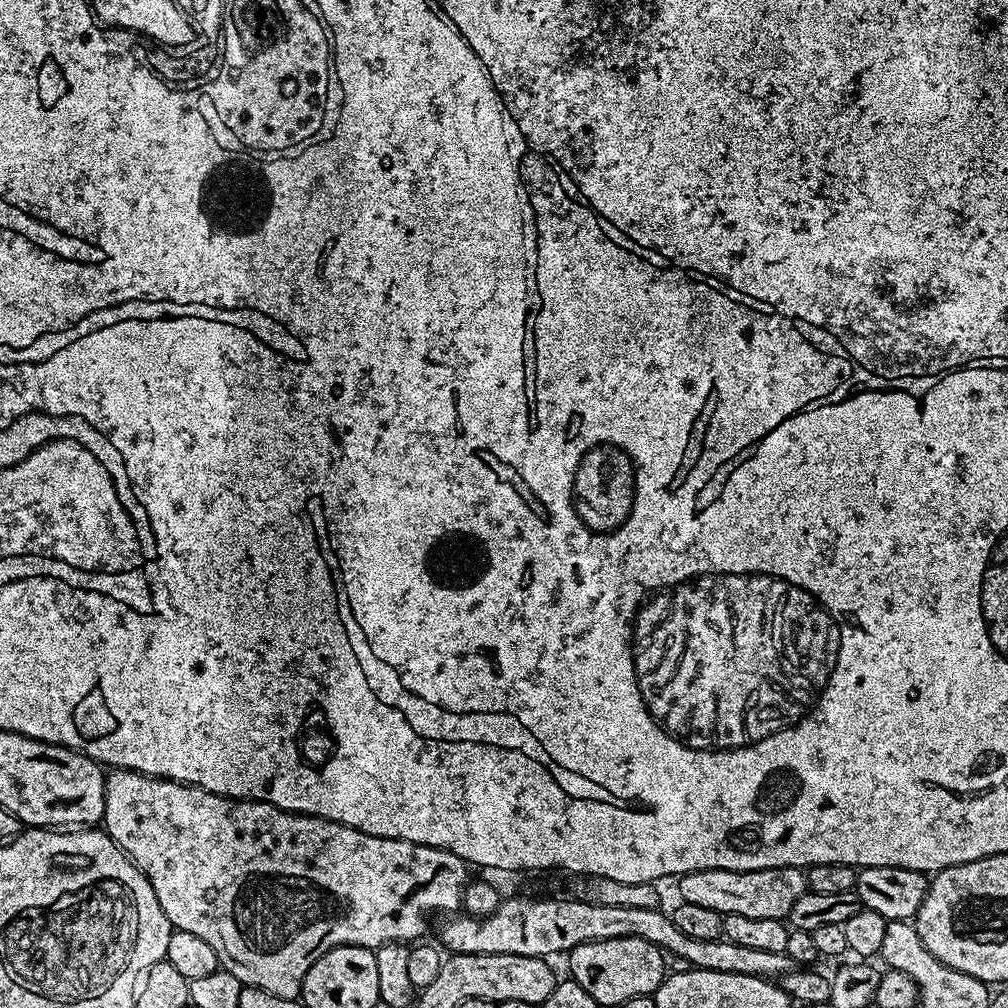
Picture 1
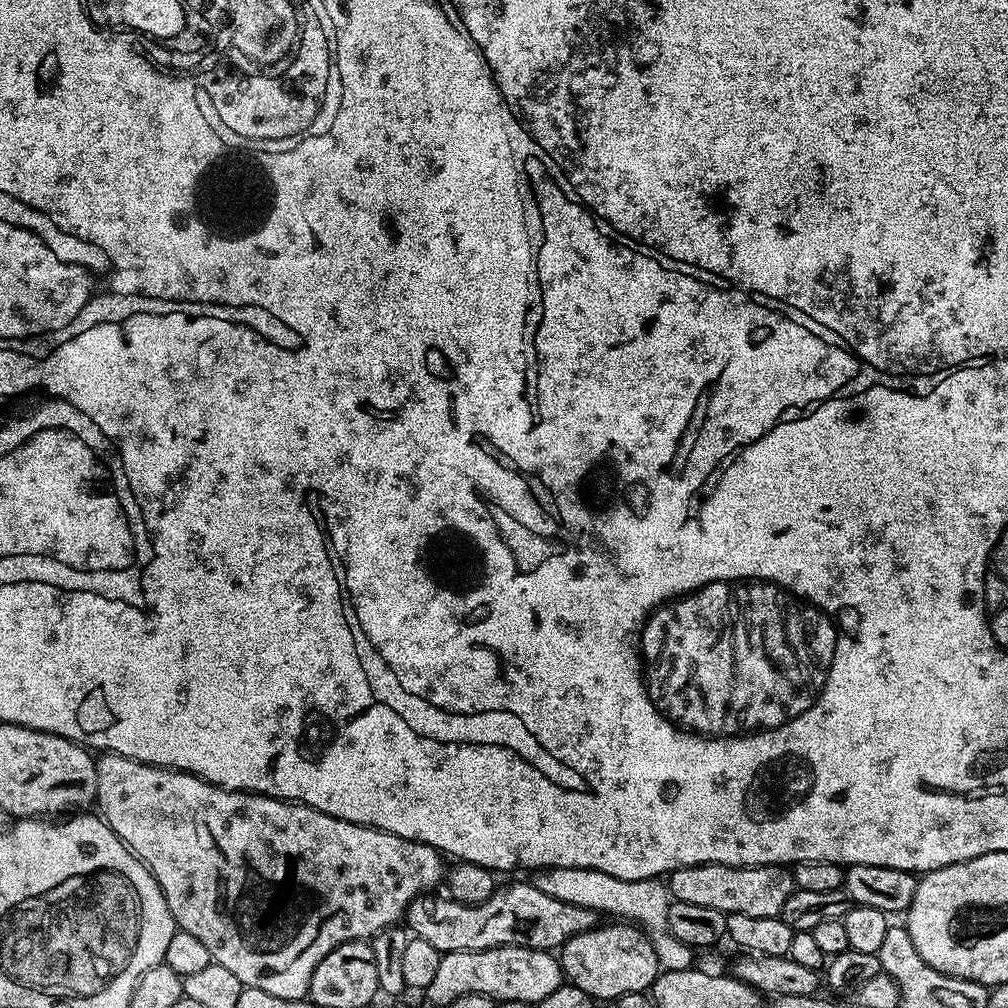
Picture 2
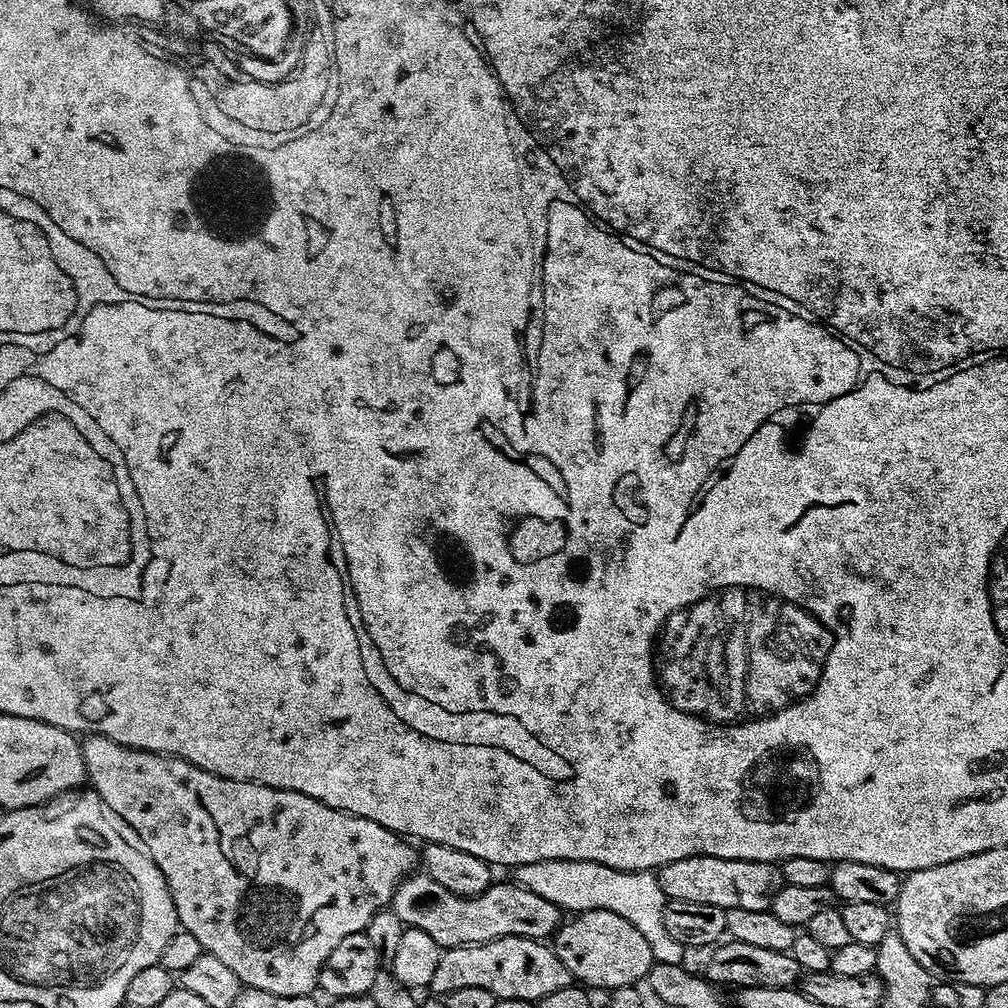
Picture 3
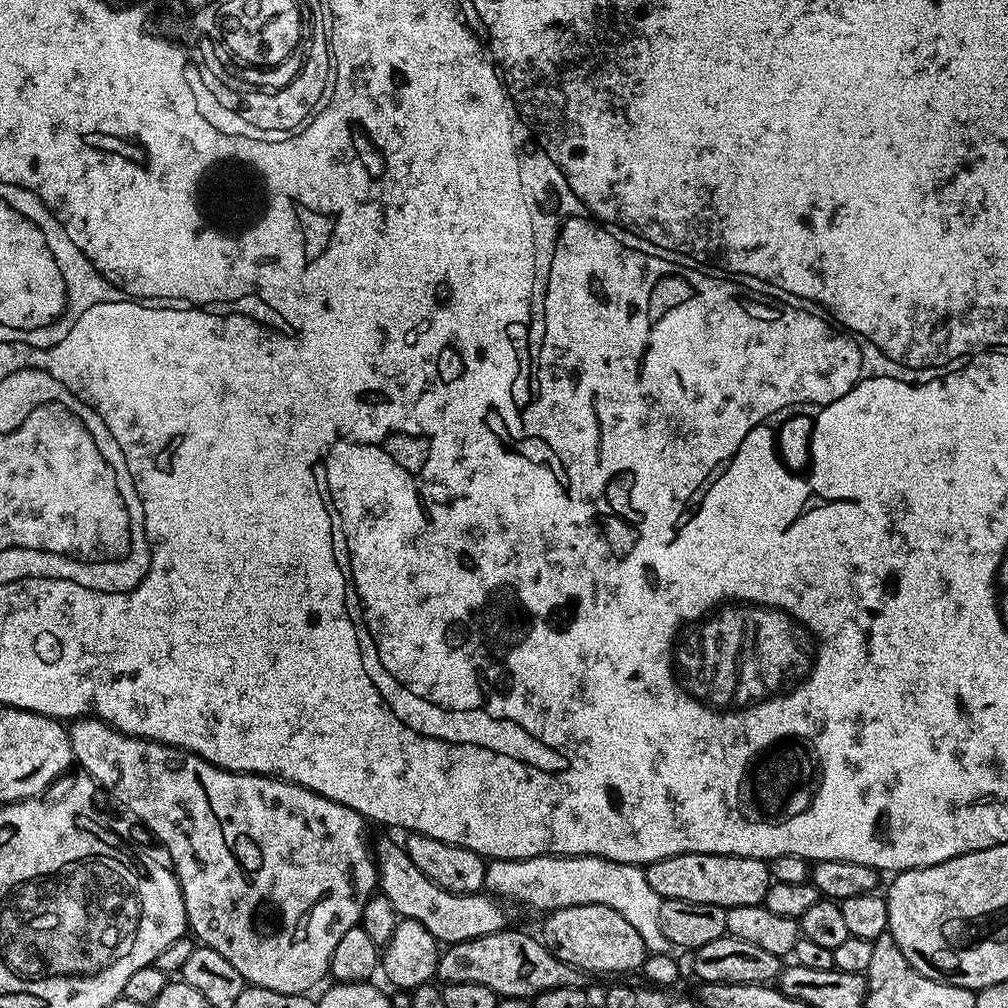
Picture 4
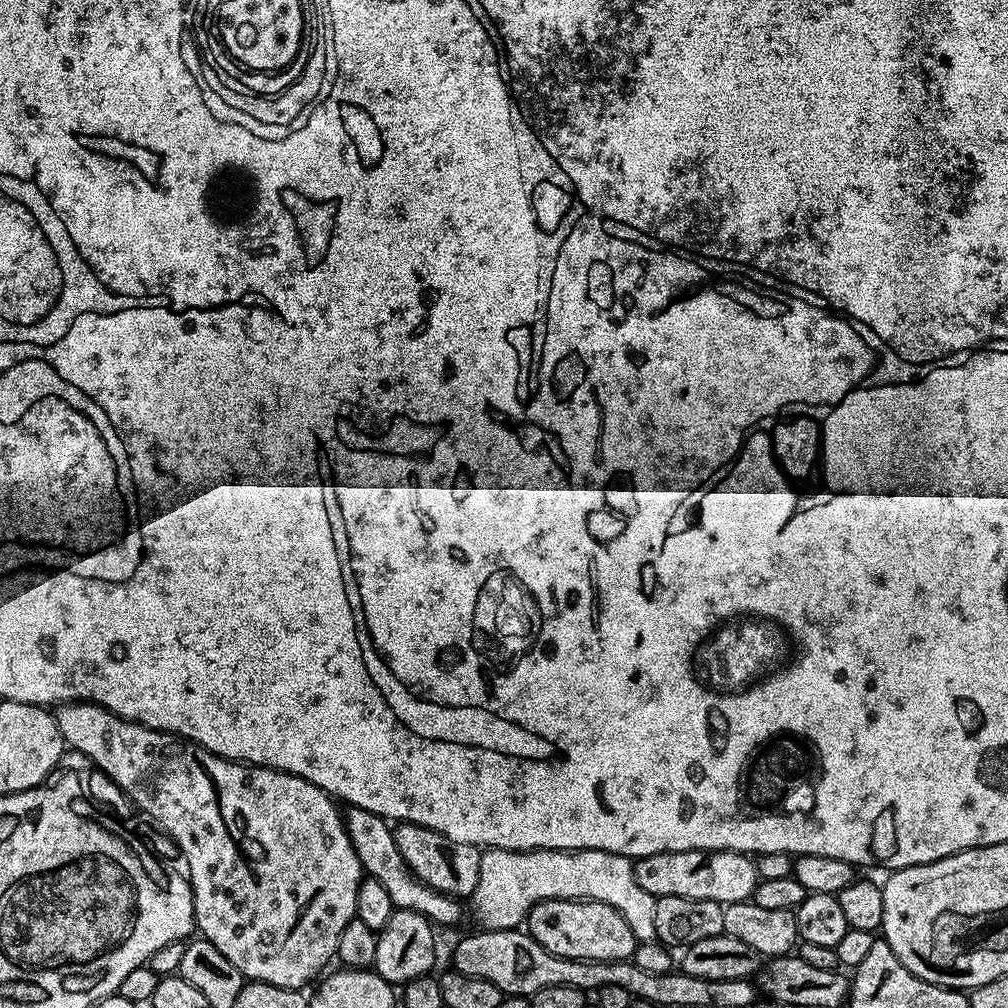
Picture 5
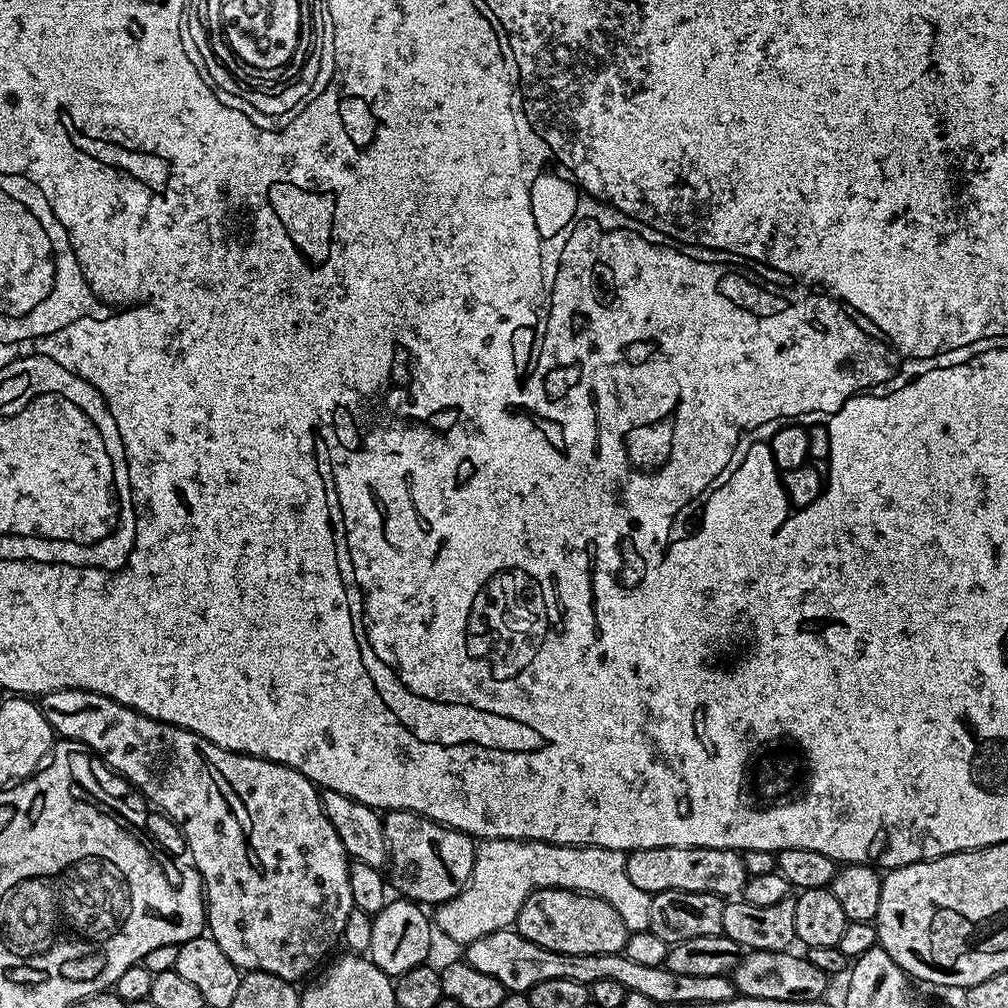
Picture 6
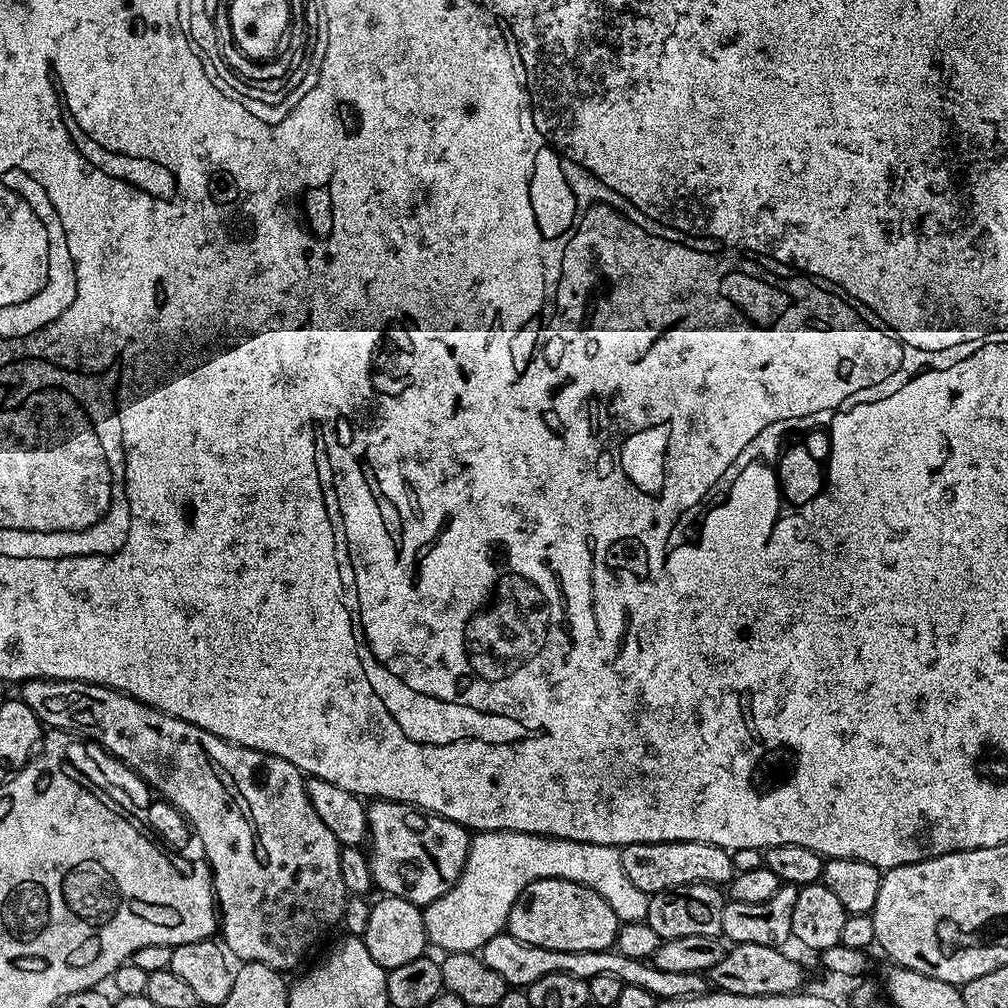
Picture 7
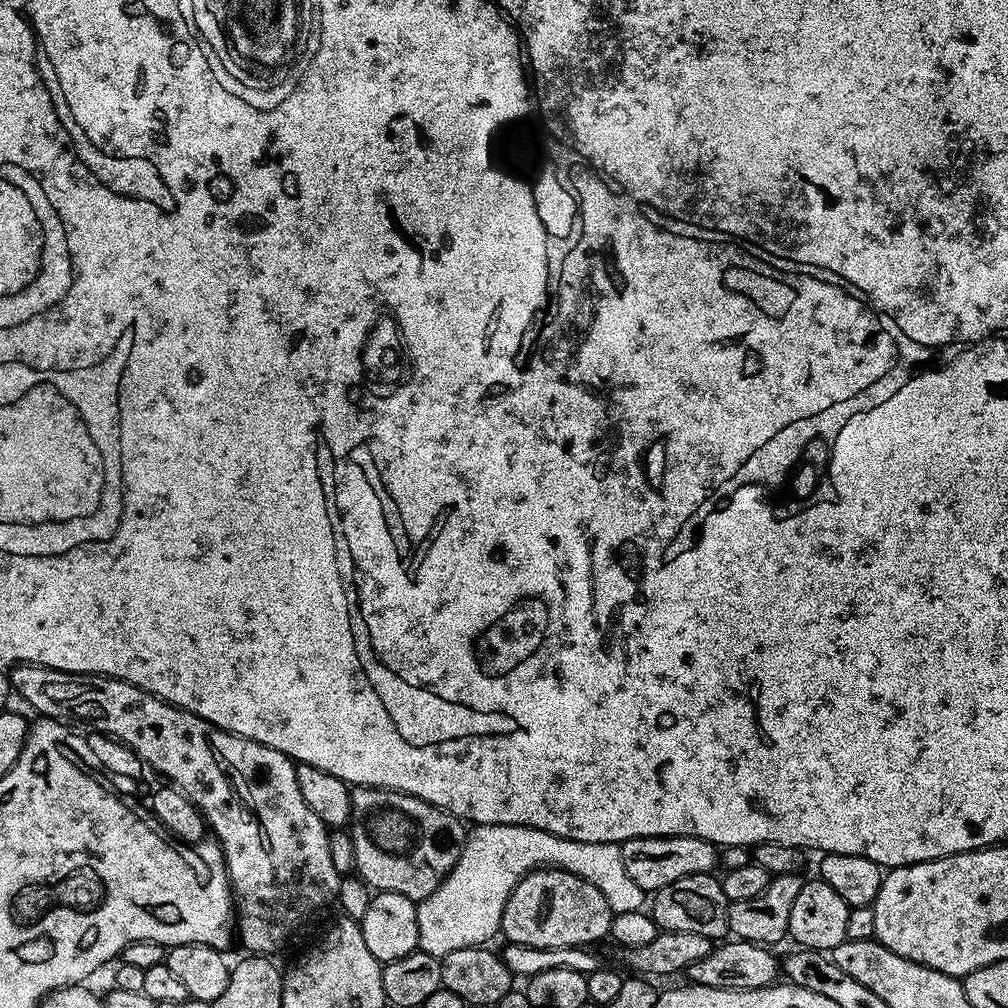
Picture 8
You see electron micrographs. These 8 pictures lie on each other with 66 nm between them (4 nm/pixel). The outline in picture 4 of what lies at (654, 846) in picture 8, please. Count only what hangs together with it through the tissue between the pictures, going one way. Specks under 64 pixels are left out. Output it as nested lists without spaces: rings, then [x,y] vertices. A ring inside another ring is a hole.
[[[691,852],[662,858],[658,862],[647,865],[644,873],[646,882],[650,882],[654,894],[658,894],[661,900],[706,902],[710,906],[722,906],[726,909],[763,904],[774,882],[769,861],[749,856],[727,856],[705,852]]]

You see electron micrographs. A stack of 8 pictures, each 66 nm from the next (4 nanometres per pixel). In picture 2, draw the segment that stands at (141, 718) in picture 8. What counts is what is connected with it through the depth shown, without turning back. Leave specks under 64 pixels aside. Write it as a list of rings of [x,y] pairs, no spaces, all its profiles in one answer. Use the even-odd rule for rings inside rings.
[[[113,752],[97,755],[95,762],[98,778],[95,807],[99,815],[112,827],[114,834],[118,834],[122,843],[128,845],[133,855],[138,856],[140,861],[148,866],[166,898],[166,906],[170,906],[170,914],[176,920],[177,929],[186,934],[194,934],[194,938],[200,939],[206,950],[210,950],[213,961],[226,966],[226,970],[231,970],[246,988],[266,990],[266,994],[275,994],[277,998],[305,999],[308,996],[310,978],[314,978],[318,962],[322,962],[322,958],[326,958],[330,950],[351,940],[368,940],[384,928],[399,925],[405,919],[412,899],[431,893],[435,889],[432,887],[439,880],[441,883],[446,876],[446,860],[437,848],[398,838],[377,828],[367,828],[365,824],[346,822],[342,818],[322,814],[305,804],[294,804],[291,800],[275,800],[269,796],[260,796],[257,792],[226,790],[189,772],[180,772],[177,768],[159,768]]]

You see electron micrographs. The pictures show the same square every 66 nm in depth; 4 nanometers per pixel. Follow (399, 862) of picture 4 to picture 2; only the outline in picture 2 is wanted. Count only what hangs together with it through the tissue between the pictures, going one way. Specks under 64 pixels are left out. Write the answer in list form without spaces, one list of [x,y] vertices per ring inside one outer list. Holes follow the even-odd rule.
[[[535,883],[508,884],[497,887],[494,894],[481,904],[463,904],[441,894],[421,894],[410,902],[406,913],[406,927],[415,939],[430,942],[434,950],[441,954],[458,950],[490,950],[498,946],[526,946],[530,950],[552,952],[558,950],[574,934],[582,934],[586,930],[597,927],[601,923],[601,913],[590,910],[586,906],[570,906],[570,902],[558,902],[558,898],[550,898],[550,894],[542,894]]]

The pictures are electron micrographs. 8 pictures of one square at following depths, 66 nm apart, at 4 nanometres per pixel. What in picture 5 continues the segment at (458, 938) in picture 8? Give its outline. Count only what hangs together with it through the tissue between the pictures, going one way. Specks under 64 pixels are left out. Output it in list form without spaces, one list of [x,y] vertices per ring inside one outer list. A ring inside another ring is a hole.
[[[490,848],[480,853],[478,886],[474,886],[470,897],[470,916],[484,930],[516,930],[527,921],[528,909],[539,900],[597,900],[614,906],[626,918],[637,941],[656,940],[656,897],[638,886],[635,869],[633,857],[610,854],[606,850],[581,848],[559,852],[539,848],[533,852],[515,852]]]

